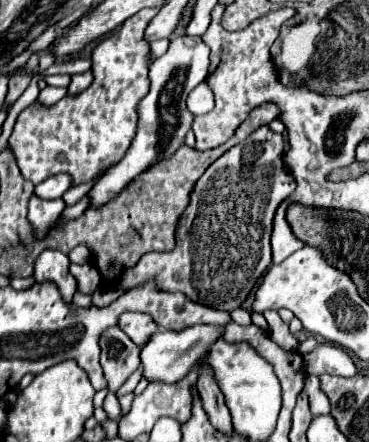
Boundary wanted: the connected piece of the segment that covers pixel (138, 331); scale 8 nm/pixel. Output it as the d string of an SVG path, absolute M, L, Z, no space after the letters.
M124 312L118 320L118 326L120 330L124 330L124 334L128 334L128 338L136 346L144 346L148 338L158 330L152 316L142 314L142 312Z

